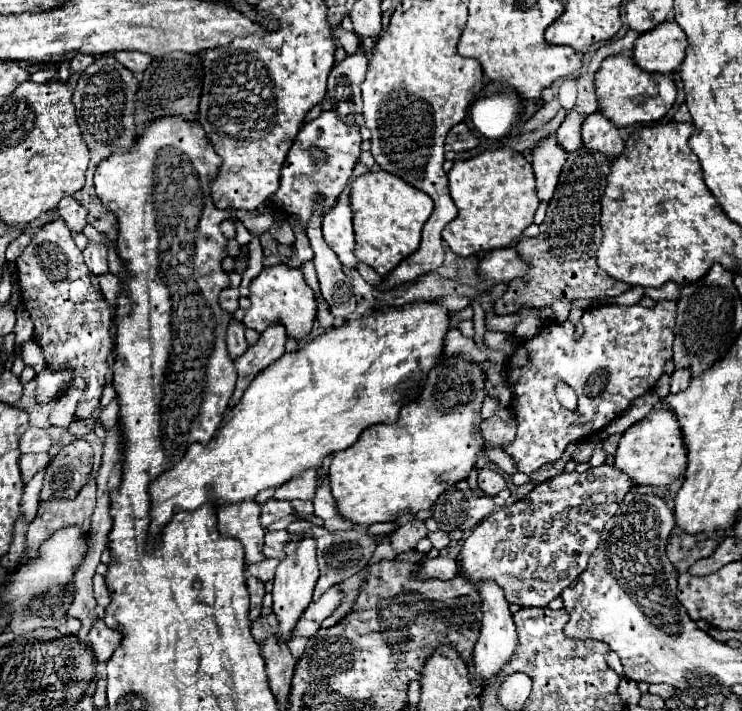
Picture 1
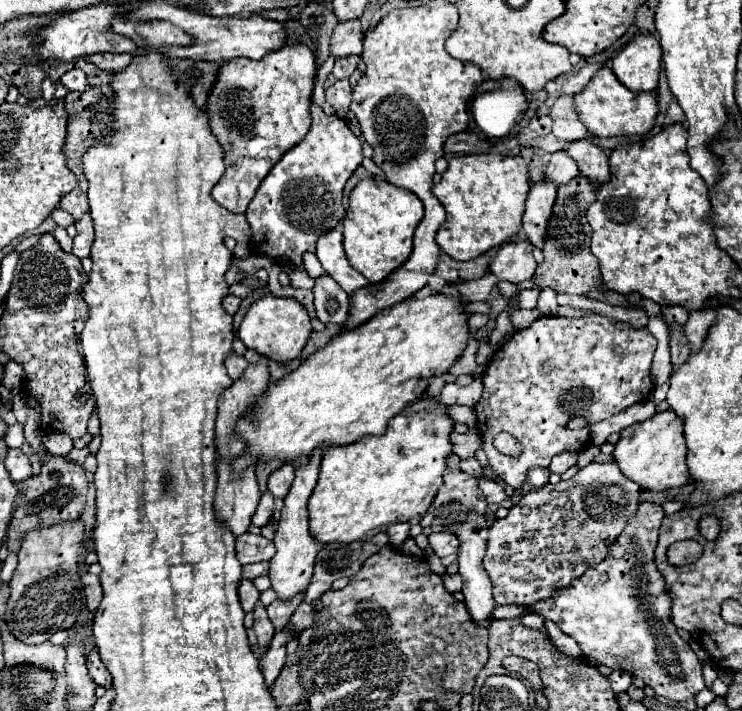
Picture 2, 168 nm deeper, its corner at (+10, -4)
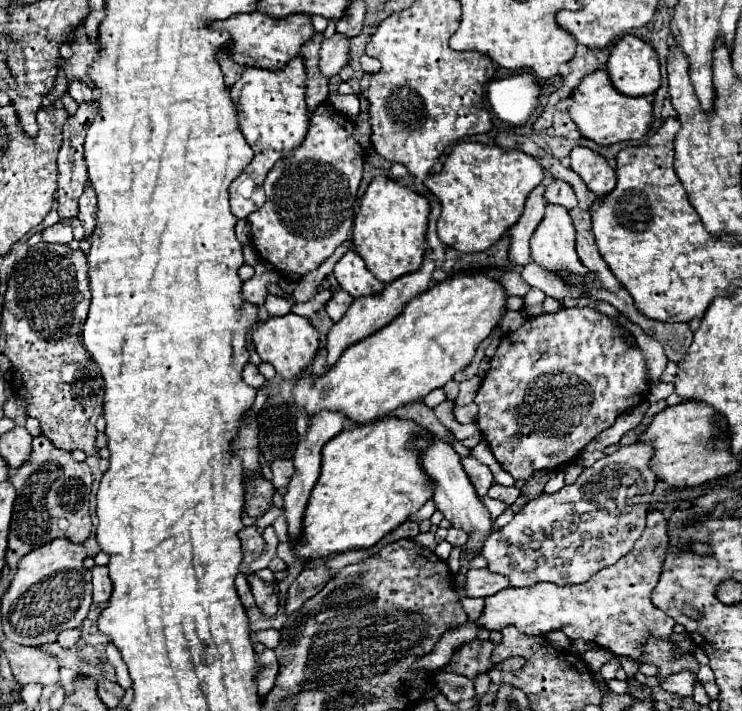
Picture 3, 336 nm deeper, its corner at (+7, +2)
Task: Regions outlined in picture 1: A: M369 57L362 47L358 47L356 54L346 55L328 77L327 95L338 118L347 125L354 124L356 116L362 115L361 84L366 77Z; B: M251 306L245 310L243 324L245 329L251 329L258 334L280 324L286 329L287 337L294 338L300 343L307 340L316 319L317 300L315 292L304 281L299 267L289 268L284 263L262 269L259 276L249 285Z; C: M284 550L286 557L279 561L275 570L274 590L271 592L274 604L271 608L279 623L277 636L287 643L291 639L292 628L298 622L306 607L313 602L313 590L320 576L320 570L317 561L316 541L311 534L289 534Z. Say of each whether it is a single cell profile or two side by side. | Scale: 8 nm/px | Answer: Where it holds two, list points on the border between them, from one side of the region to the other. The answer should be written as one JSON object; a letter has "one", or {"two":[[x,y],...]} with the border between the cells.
{"A":"one","B":"one","C":"one"}

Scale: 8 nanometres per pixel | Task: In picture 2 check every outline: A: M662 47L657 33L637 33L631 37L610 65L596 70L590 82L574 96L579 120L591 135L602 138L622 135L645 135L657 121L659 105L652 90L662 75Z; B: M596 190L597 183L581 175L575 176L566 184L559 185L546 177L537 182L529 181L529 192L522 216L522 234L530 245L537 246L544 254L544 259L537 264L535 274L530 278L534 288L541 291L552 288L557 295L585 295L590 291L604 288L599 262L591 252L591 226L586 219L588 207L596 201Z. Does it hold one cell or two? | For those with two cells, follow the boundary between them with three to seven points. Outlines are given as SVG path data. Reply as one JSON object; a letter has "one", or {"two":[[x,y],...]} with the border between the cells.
{"A":{"two":[[610,65],[614,75],[632,91],[651,91]]},"B":{"two":[[557,185],[550,217],[546,222],[546,235],[541,248]]}}

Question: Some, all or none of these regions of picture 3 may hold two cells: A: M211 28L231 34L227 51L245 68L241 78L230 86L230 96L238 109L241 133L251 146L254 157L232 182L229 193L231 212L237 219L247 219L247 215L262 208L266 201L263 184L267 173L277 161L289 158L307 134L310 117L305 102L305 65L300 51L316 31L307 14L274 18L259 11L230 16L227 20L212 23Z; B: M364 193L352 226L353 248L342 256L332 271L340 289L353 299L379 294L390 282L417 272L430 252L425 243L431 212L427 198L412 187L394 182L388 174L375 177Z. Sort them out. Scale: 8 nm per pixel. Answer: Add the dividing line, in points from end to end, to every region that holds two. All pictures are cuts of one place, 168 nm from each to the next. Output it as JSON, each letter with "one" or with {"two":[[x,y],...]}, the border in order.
{"A":{"two":[[299,55],[293,57],[278,70],[254,66],[247,66],[245,68]]},"B":{"two":[[353,248],[364,262],[364,265],[385,284]]}}

